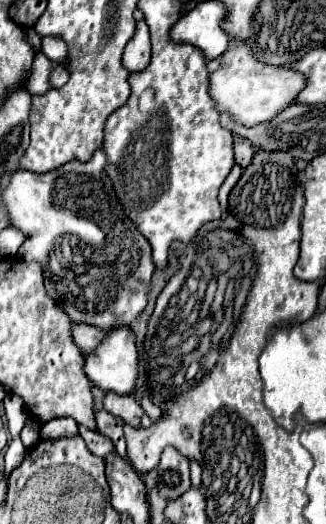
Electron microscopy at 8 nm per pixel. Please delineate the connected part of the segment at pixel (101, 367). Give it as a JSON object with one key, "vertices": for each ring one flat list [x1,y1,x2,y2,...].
{"vertices":[[128,327,110,329,106,333,106,337,100,341,100,345,92,353,86,353,86,357,84,357,84,373,92,381,92,385,100,387,102,391,116,391,116,393,122,393,122,395,132,393,134,381,136,381,136,375,138,375,138,351,136,351,136,345,134,345,132,329,128,329]]}

